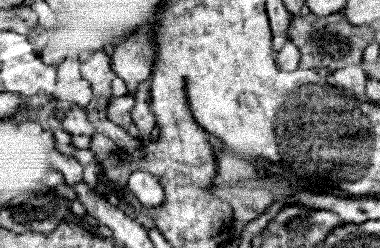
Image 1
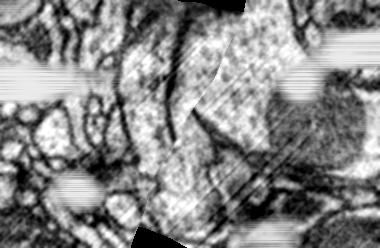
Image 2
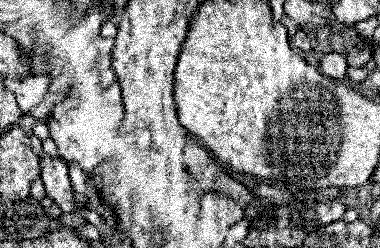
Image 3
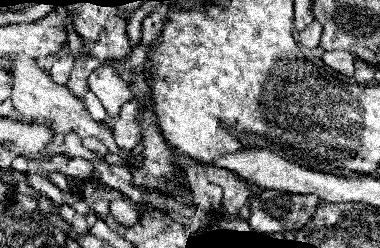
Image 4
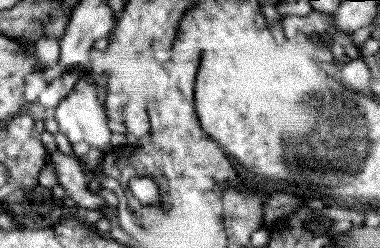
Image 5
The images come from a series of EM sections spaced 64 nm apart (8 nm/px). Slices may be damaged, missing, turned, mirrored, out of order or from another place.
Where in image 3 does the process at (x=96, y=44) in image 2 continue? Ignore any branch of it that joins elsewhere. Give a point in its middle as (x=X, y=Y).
(x=75, y=125)

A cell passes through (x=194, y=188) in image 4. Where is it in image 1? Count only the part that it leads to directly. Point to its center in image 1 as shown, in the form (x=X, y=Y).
(x=232, y=169)

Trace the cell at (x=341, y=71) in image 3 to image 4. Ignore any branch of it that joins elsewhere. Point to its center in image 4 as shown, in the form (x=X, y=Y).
(x=339, y=61)

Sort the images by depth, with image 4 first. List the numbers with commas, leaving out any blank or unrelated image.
4, 1, 2, 5, 3

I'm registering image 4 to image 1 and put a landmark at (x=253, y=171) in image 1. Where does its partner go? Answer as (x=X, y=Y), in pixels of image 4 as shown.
(x=242, y=151)

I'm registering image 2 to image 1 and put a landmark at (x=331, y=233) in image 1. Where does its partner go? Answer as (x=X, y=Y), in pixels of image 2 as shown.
(x=322, y=217)

